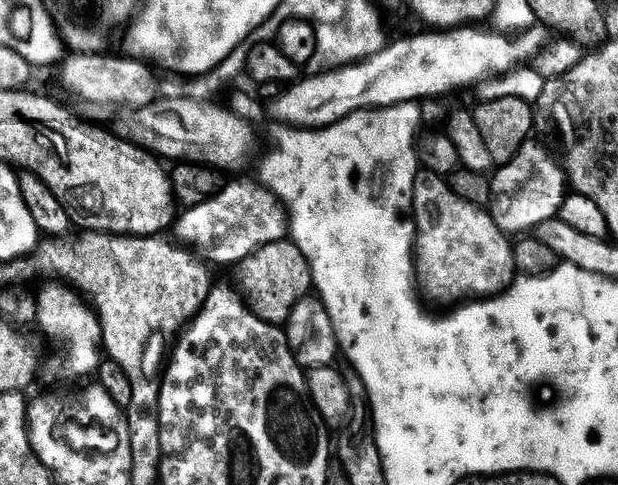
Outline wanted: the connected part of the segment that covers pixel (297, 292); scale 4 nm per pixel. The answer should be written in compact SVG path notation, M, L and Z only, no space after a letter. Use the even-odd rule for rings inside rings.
M287 238L261 246L238 265L237 272L252 313L262 316L271 324L286 325L293 310L300 307L313 292L311 264L299 247Z

